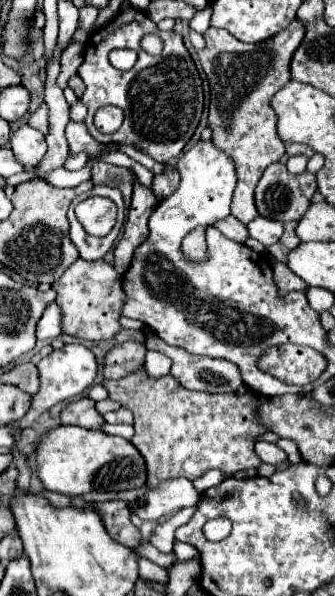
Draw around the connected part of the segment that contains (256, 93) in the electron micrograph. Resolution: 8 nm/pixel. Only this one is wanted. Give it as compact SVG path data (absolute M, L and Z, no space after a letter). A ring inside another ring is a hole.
M294 19L294 23L290 23L288 29L280 31L276 37L262 41L262 43L242 43L234 35L230 35L226 29L208 29L204 33L206 49L198 51L198 59L200 59L202 69L210 83L210 119L208 121L214 131L212 139L236 163L238 185L236 185L234 199L232 199L232 215L236 219L240 219L242 223L250 223L258 215L256 205L254 205L254 189L256 189L264 169L268 165L276 163L284 155L284 143L276 131L276 115L270 109L270 99L274 97L274 93L278 89L282 89L290 81L290 55L294 53L294 47L298 47L300 37L302 37L302 21L300 19Z

